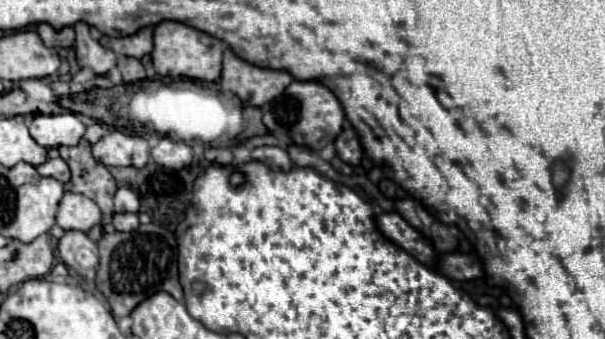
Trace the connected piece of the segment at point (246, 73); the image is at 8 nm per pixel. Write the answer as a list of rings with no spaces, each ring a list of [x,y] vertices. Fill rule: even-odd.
[[[224,51],[220,89],[238,95],[244,105],[266,105],[276,95],[280,95],[280,91],[284,91],[284,87],[288,87],[290,81],[292,77],[286,71],[260,69],[236,57],[234,51]]]

